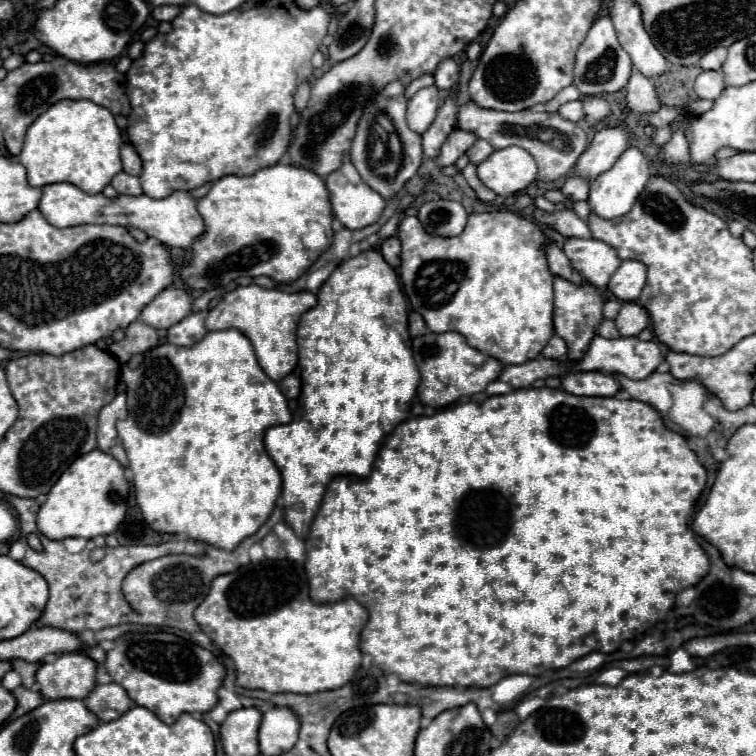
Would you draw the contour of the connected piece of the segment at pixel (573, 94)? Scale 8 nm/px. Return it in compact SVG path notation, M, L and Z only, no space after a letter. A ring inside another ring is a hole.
M570 85L570 87L564 87L550 103L548 103L548 111L558 111L558 107L562 105L562 103L568 103L568 101L572 101L572 99L580 99L582 97L582 93L578 91L578 87L574 87L574 85Z

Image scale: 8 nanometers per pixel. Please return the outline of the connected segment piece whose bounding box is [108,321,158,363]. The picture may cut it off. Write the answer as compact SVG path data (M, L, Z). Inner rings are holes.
M134 321L130 323L130 327L126 327L126 337L118 343L110 343L108 351L120 361L126 363L132 355L136 353L146 353L148 349L158 345L158 333L154 327L142 323L142 321Z

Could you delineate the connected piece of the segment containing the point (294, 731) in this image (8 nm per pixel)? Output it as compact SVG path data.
M272 707L264 713L260 725L260 751L264 755L282 755L298 741L300 723L290 707Z

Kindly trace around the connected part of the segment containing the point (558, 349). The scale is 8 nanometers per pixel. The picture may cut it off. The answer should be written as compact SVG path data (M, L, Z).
M552 335L552 339L546 343L546 347L542 349L542 357L550 357L550 359L560 359L564 357L568 351L566 347L566 341L558 335Z

